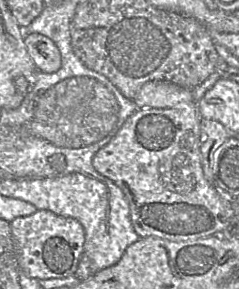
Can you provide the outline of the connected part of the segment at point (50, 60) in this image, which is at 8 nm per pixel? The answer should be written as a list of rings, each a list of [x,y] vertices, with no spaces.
[[[29,33],[24,35],[24,43],[38,71],[51,73],[61,67],[60,51],[48,37],[39,33]]]

